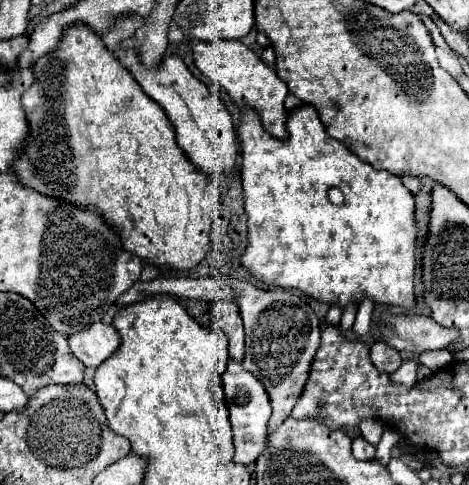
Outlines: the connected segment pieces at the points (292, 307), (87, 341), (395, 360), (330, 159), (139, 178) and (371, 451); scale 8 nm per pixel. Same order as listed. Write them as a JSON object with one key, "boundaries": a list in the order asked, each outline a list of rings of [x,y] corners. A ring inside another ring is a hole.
{"boundaries":[[[[158,278],[154,282],[136,282],[132,284],[118,300],[116,306],[128,306],[132,302],[144,300],[152,294],[172,292],[176,298],[204,298],[204,300],[220,300],[232,298],[236,302],[244,330],[246,330],[246,356],[244,368],[252,372],[266,388],[272,404],[272,418],[268,422],[268,432],[276,430],[290,416],[296,400],[302,394],[304,382],[308,378],[310,362],[320,346],[320,320],[314,310],[304,302],[304,298],[284,292],[284,290],[260,290],[250,282],[230,280],[230,278],[178,278],[178,280],[164,280]]],[[[96,322],[68,338],[72,354],[88,368],[98,368],[120,344],[118,332],[102,322]]],[[[374,342],[372,350],[370,350],[370,358],[372,358],[372,362],[374,362],[374,366],[378,370],[384,370],[388,374],[398,370],[400,364],[402,364],[400,352],[396,352],[396,348],[392,348],[392,346],[384,344],[384,342]]],[[[302,104],[294,110],[288,112],[286,120],[286,130],[288,138],[274,138],[262,128],[260,116],[254,112],[250,106],[240,106],[240,126],[238,126],[238,136],[240,136],[240,148],[242,148],[242,188],[244,188],[244,212],[248,216],[246,222],[246,232],[248,232],[248,242],[246,250],[240,256],[242,268],[246,268],[250,274],[256,276],[256,280],[280,288],[294,288],[304,292],[306,296],[312,296],[320,302],[340,302],[346,306],[350,300],[360,302],[364,296],[370,296],[378,304],[394,304],[400,308],[412,308],[414,306],[414,248],[416,248],[416,220],[414,220],[414,196],[412,192],[400,182],[400,178],[388,170],[376,170],[374,166],[368,166],[368,162],[362,162],[352,154],[342,142],[336,142],[326,134],[326,126],[320,122],[318,112],[310,104]],[[330,188],[338,188],[344,194],[342,204],[332,204],[328,198]]],[[[70,24],[56,50],[36,60],[34,84],[22,94],[22,106],[32,136],[24,154],[14,162],[14,172],[24,186],[78,206],[96,206],[112,226],[120,228],[124,248],[150,264],[188,270],[206,256],[214,216],[220,215],[218,179],[202,172],[196,176],[186,154],[176,146],[174,128],[164,110],[144,94],[90,26]]],[[[356,438],[352,442],[352,452],[356,460],[372,460],[376,456],[376,448],[372,444],[368,444],[364,438]]]]}

